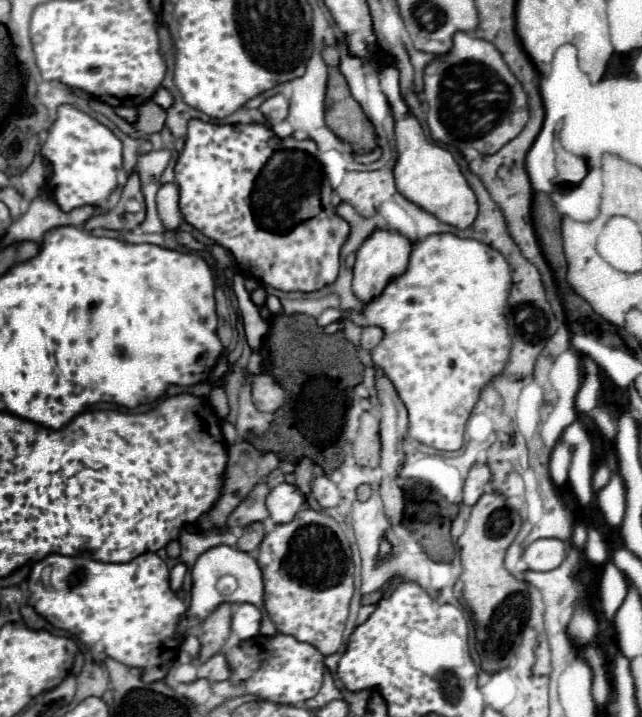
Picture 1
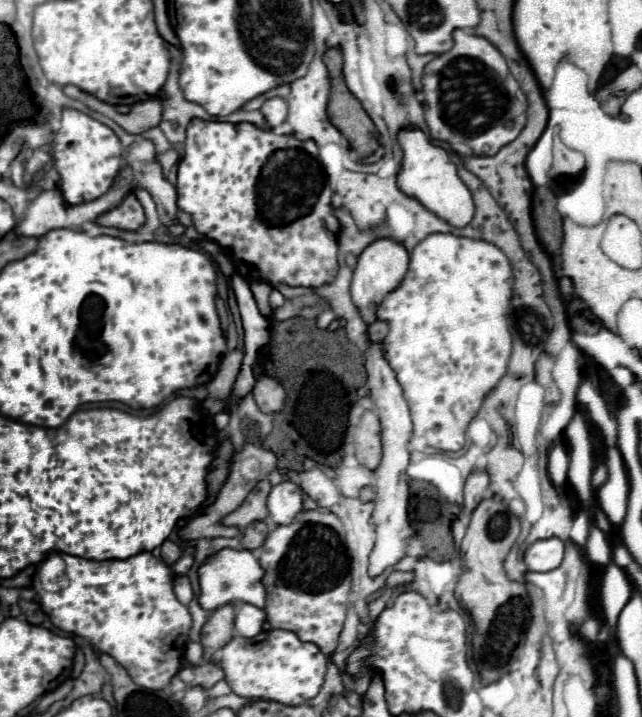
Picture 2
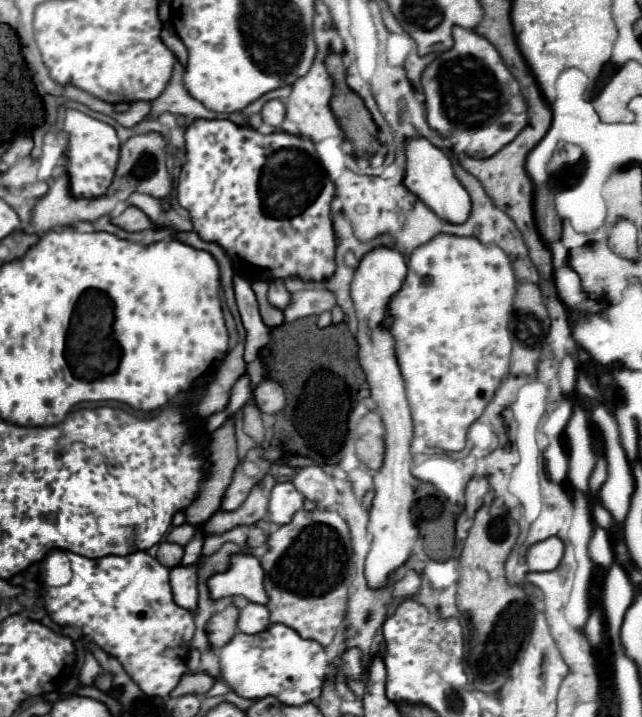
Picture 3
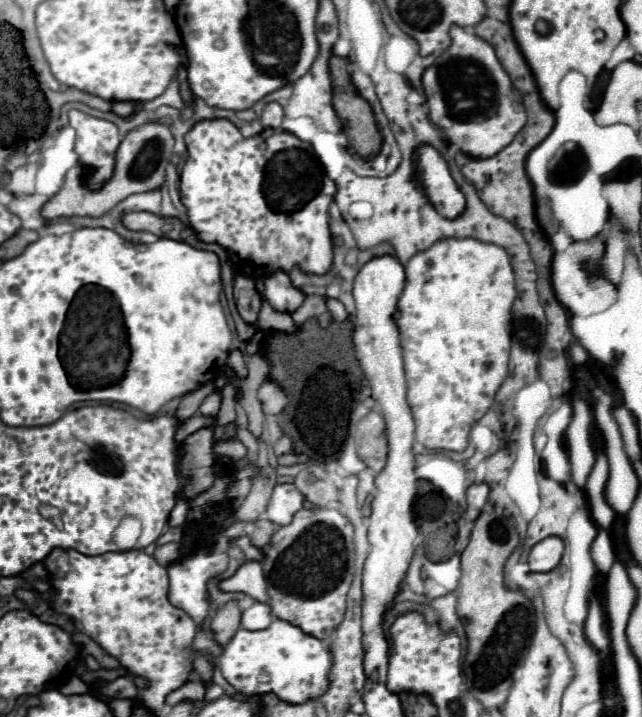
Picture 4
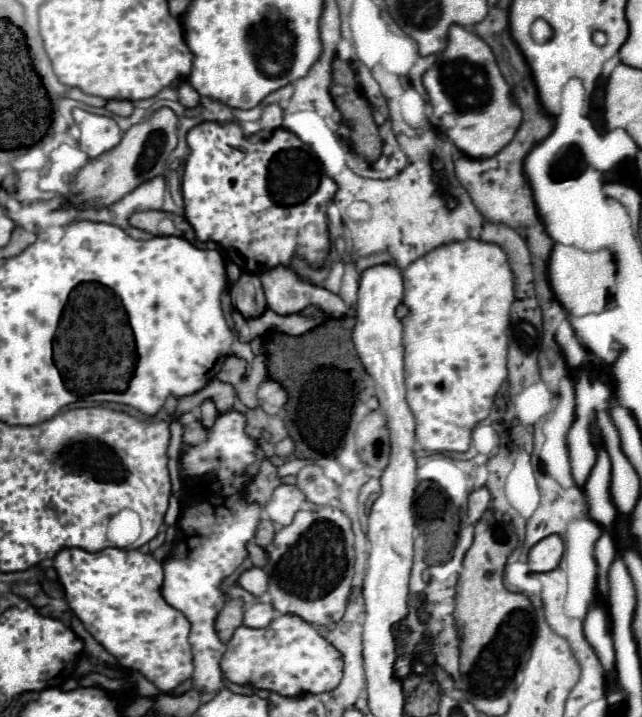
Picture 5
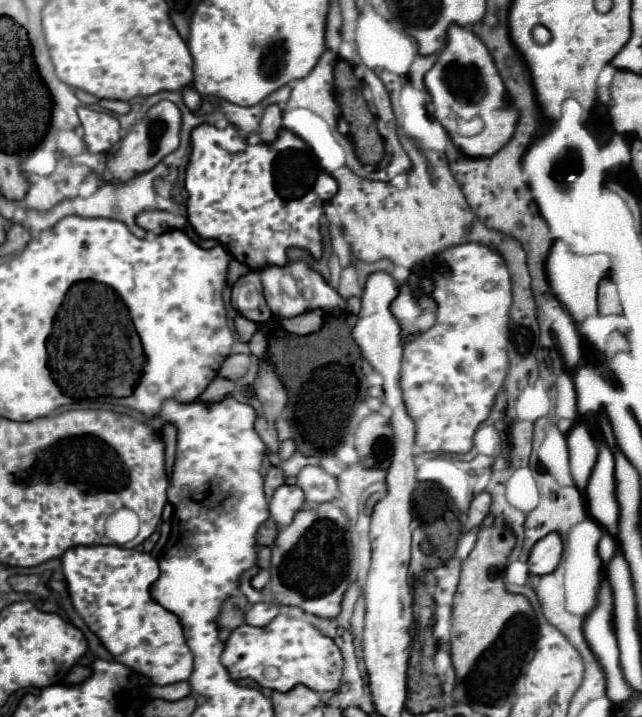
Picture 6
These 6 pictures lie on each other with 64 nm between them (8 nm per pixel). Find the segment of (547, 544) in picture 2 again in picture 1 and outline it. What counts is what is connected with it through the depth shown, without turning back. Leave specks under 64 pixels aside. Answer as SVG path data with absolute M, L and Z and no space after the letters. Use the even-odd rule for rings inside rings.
M544 538L544 540L532 542L524 550L522 558L524 558L528 570L554 570L566 558L566 548L564 548L562 540Z

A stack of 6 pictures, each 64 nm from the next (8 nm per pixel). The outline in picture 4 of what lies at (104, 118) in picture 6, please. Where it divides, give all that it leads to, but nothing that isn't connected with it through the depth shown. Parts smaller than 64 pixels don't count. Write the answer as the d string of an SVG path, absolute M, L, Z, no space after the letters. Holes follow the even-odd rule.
M70 110L70 126L76 128L76 152L82 164L94 168L94 174L88 178L90 188L100 188L114 168L114 154L120 146L120 132L116 124L88 116L80 110Z

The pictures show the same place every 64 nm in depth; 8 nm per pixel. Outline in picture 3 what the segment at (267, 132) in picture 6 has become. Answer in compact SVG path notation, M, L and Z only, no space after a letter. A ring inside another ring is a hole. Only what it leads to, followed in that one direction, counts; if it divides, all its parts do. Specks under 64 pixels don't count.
M270 100L264 104L262 108L262 120L274 128L278 128L286 118L286 110L284 110L284 104L282 100Z

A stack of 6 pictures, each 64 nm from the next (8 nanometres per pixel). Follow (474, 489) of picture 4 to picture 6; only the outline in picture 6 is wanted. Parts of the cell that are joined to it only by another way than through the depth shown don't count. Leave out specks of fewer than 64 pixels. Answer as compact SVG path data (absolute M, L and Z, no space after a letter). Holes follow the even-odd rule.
M482 492L482 494L478 494L478 496L472 500L470 512L468 512L468 530L482 526L482 520L488 516L490 502L492 502L492 500L490 500L490 494L488 494L488 492Z

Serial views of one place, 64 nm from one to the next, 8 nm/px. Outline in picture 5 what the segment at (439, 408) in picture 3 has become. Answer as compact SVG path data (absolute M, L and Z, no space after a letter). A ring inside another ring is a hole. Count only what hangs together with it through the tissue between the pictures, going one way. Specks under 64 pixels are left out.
M462 240L462 242L452 242L452 244L444 244L440 248L434 248L428 256L422 256L414 264L410 264L404 270L404 290L406 290L404 304L410 308L410 316L406 316L402 320L402 324L404 324L404 376L406 376L406 400L408 400L408 406L412 408L412 414L416 416L416 442L422 446L422 450L428 450L428 452L466 452L470 446L472 428L490 414L494 396L508 376L508 372L506 372L506 352L508 352L506 330L510 326L508 312L514 302L512 270L508 266L504 250L496 248L496 244L488 244L488 242L480 242L480 240Z

